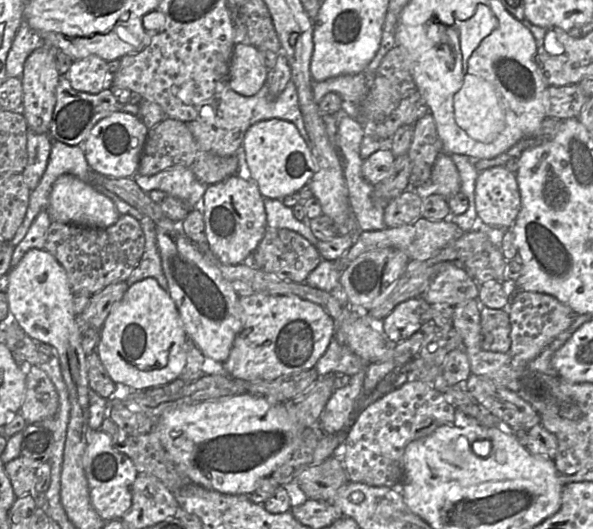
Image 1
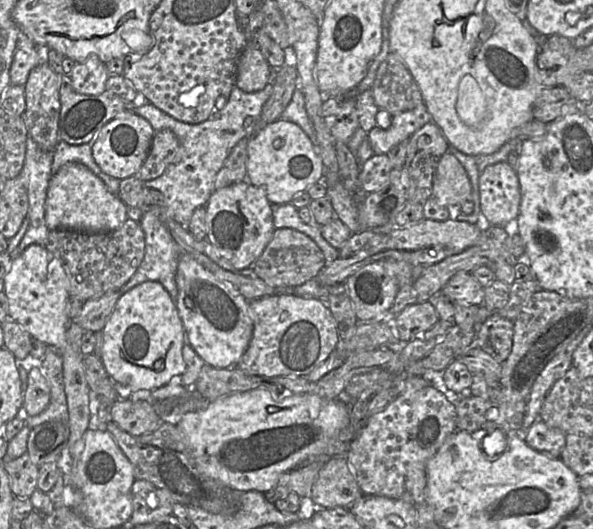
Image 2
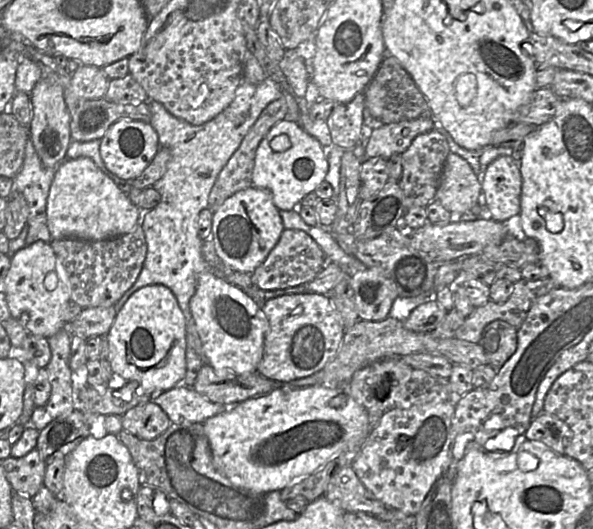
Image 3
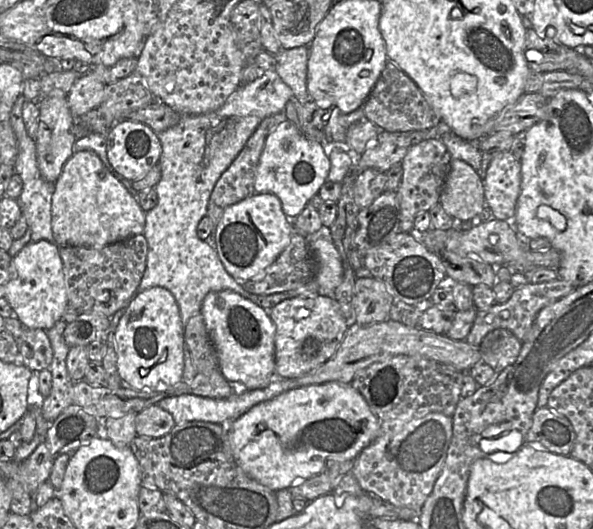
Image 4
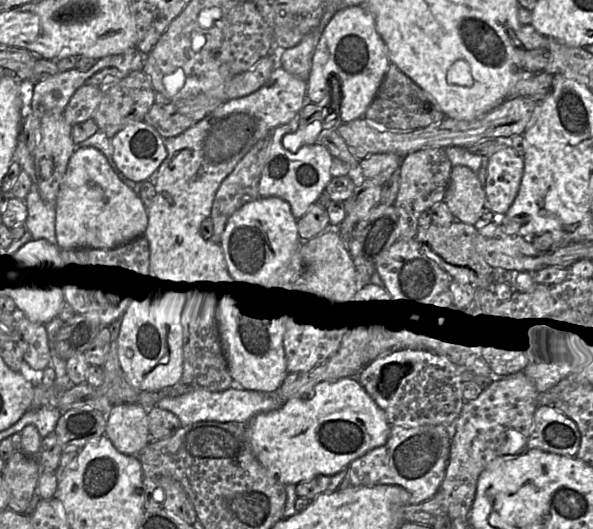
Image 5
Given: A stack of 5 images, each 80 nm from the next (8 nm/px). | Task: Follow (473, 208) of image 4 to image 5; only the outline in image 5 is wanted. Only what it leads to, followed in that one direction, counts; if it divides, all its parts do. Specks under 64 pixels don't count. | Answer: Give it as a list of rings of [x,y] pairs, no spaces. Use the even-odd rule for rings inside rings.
[[[453,166],[443,201],[455,220],[474,226],[481,217],[485,200],[477,174],[466,166]]]

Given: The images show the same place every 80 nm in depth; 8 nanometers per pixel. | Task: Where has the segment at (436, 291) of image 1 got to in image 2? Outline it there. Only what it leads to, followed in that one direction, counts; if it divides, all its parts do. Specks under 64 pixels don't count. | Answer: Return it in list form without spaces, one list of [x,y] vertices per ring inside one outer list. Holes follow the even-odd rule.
[[[461,271],[447,282],[441,293],[453,303],[482,305],[485,287],[470,272]]]

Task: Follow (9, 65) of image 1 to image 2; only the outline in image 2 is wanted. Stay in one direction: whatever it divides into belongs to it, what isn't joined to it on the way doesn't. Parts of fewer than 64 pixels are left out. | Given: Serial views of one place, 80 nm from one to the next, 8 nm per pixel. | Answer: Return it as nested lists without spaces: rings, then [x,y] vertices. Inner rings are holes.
[[[20,31],[10,68],[11,84],[24,87],[31,70],[47,62],[48,58],[39,57],[39,47],[26,34]]]

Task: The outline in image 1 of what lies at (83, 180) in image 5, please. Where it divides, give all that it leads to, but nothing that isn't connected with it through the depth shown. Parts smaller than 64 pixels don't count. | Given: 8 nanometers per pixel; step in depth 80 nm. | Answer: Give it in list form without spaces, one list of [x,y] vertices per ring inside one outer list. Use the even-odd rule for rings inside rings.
[[[61,175],[50,195],[48,214],[53,222],[74,224],[90,228],[107,228],[115,224],[120,213],[114,203],[97,191],[95,184],[88,184],[73,175]]]

